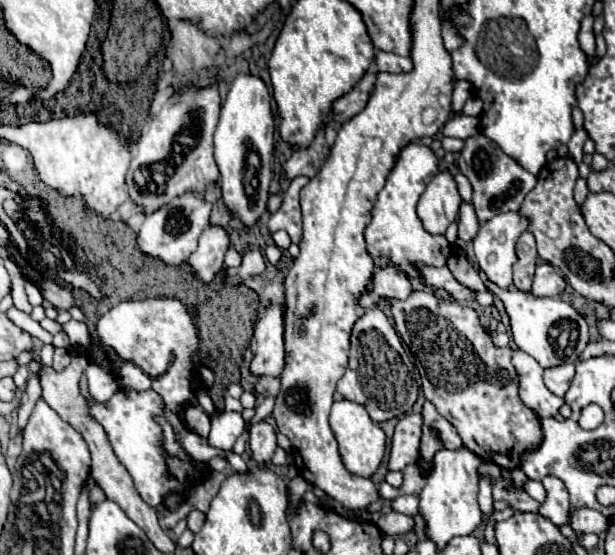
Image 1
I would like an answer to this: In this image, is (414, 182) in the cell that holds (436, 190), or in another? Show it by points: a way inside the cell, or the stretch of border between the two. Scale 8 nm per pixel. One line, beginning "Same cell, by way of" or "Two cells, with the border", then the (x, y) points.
Two cells, with the border (439, 170), (426, 186), (422, 196), (420, 196), (417, 213), (424, 228), (430, 234), (444, 235)

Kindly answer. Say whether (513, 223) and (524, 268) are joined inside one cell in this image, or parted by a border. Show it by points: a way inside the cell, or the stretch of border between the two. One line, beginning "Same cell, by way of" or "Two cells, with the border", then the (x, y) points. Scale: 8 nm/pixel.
Two cells, with the border (512, 288), (513, 267), (514, 264), (518, 261), (516, 246), (518, 240), (520, 239), (520, 236), (524, 234), (524, 232), (529, 231)

